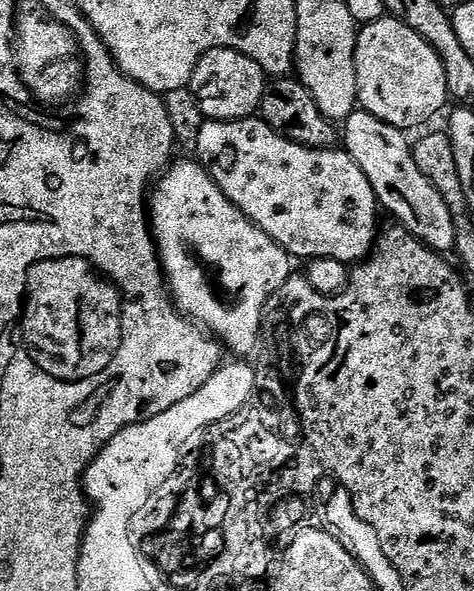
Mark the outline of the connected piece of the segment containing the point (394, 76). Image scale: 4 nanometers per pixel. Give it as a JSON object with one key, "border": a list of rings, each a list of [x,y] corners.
{"border":[[[385,16],[369,26],[360,26],[356,36],[354,52],[354,68],[356,69],[356,101],[359,109],[370,116],[378,116],[395,130],[412,132],[415,126],[428,122],[447,102],[450,102],[446,68],[440,54],[414,28],[402,24],[397,18]]]}

